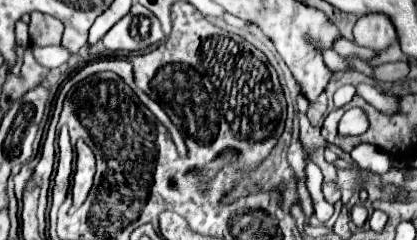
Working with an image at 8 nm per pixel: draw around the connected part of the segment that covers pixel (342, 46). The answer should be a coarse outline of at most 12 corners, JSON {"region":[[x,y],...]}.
{"region":[[341,36],[333,50],[339,56],[371,58],[373,50],[361,48]]}

